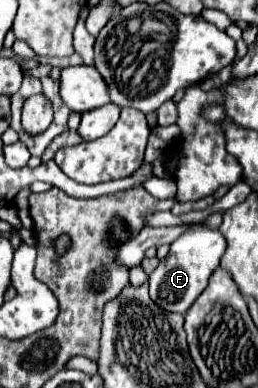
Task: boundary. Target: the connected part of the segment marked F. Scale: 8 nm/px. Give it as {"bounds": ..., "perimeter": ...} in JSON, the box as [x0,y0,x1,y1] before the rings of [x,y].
{"bounds":[149,223,225,313],"perimeter":[[[199,223],[189,227],[189,231],[181,235],[181,239],[175,239],[171,243],[169,255],[149,275],[149,295],[153,303],[157,303],[165,311],[185,313],[207,287],[207,281],[211,273],[219,267],[219,259],[223,257],[223,253],[225,253],[225,237],[221,231],[201,227]]]}

